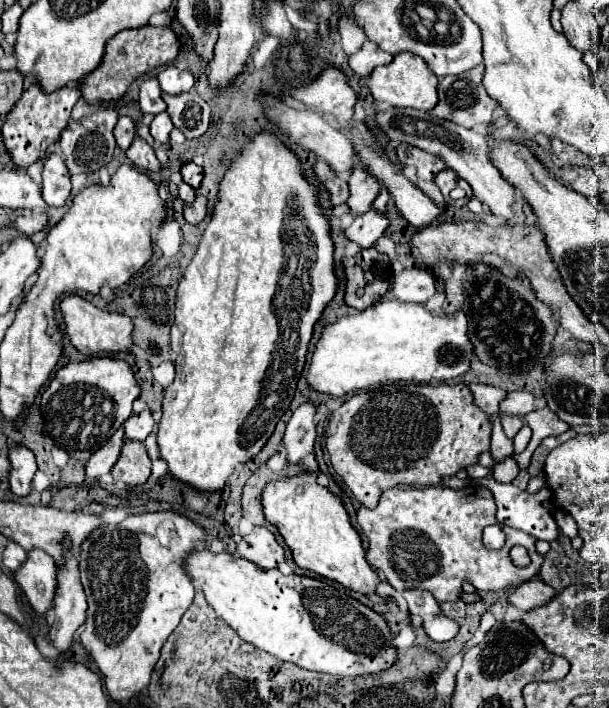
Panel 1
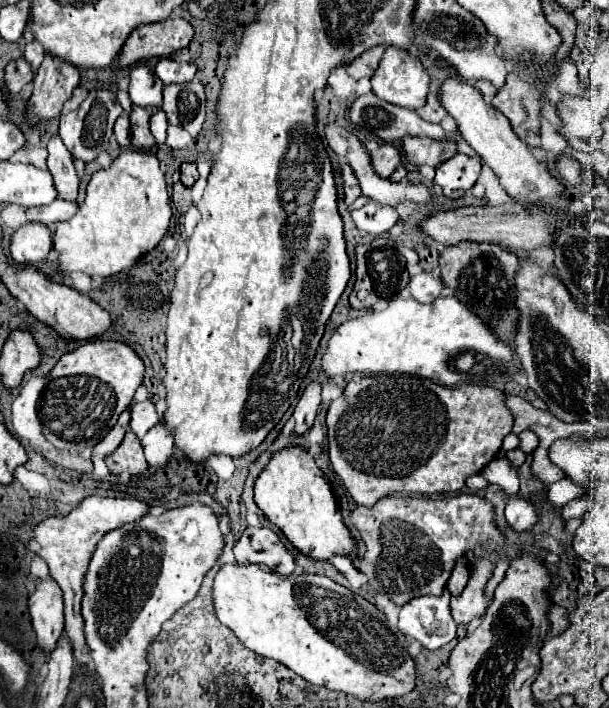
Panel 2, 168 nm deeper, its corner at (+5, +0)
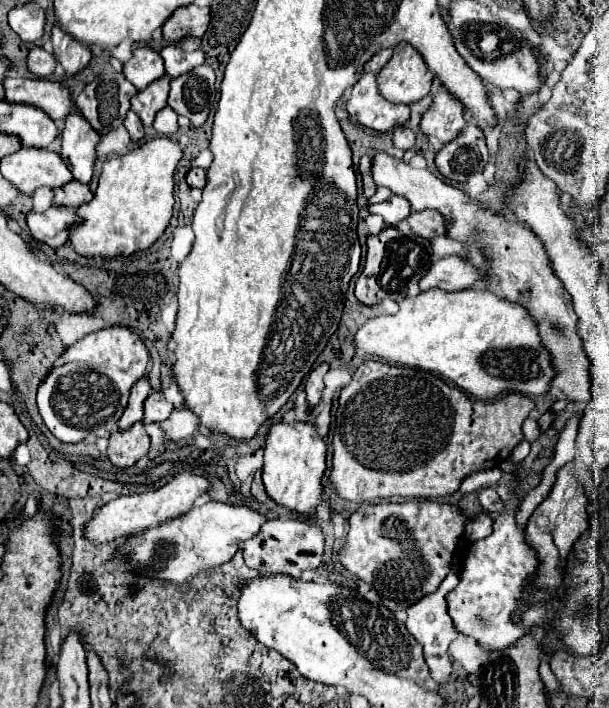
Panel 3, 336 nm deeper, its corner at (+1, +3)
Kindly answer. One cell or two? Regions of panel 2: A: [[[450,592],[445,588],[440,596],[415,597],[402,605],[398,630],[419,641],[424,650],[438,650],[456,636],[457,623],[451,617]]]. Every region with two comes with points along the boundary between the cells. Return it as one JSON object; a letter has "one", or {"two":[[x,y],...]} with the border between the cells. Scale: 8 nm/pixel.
{"A":"one"}

